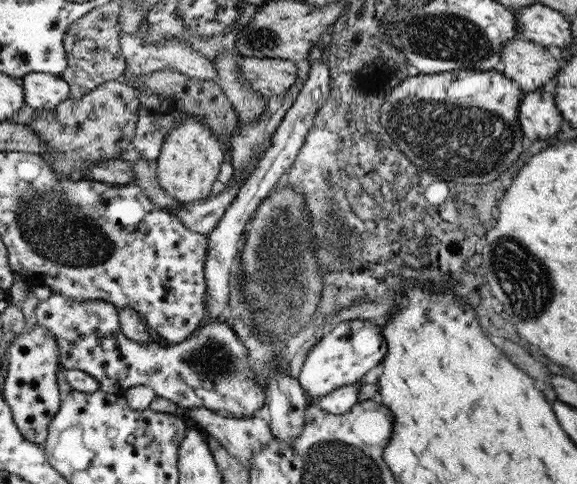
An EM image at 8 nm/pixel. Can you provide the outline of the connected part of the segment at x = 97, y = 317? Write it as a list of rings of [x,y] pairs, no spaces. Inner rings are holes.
[[[52,293],[48,299],[39,301],[34,313],[37,324],[50,330],[59,340],[61,366],[65,370],[79,369],[92,375],[100,383],[100,390],[106,393],[124,395],[131,387],[145,385],[154,389],[157,396],[173,401],[181,412],[198,406],[233,418],[265,415],[267,392],[258,384],[256,374],[250,368],[248,349],[242,345],[236,332],[224,318],[210,320],[184,341],[164,346],[155,341],[140,343],[128,339],[121,332],[119,309],[104,300],[76,300],[60,293]]]

